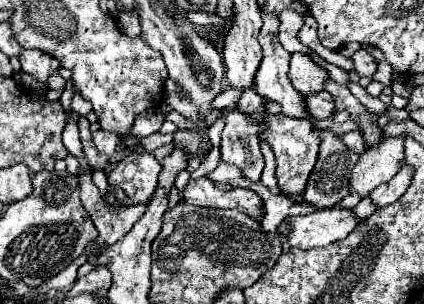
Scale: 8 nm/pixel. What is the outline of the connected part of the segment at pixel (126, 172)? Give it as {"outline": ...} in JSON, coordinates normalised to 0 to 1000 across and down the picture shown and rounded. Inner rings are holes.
{"outline":[[[323,490],[309,510],[295,510],[271,556],[257,569],[257,622],[243,641],[243,655],[257,674],[281,681],[276,655],[262,641],[271,615],[285,615],[300,635],[295,674],[337,668],[356,648],[356,635],[370,622],[370,589],[380,569],[380,536],[342,490]]]}

